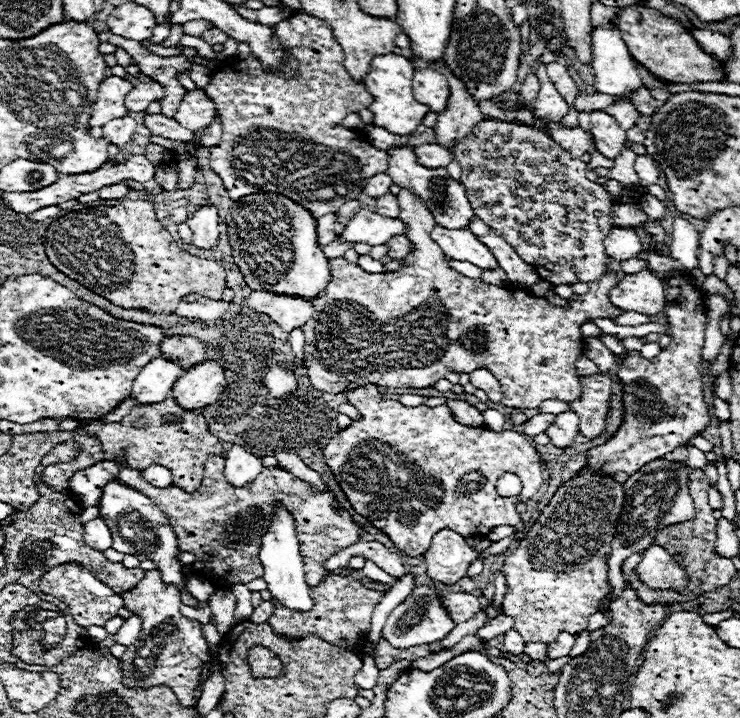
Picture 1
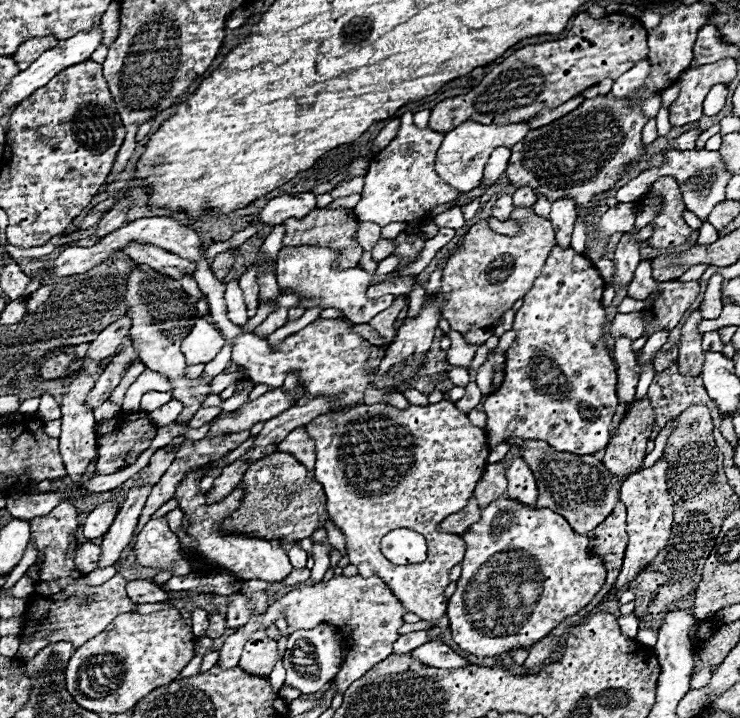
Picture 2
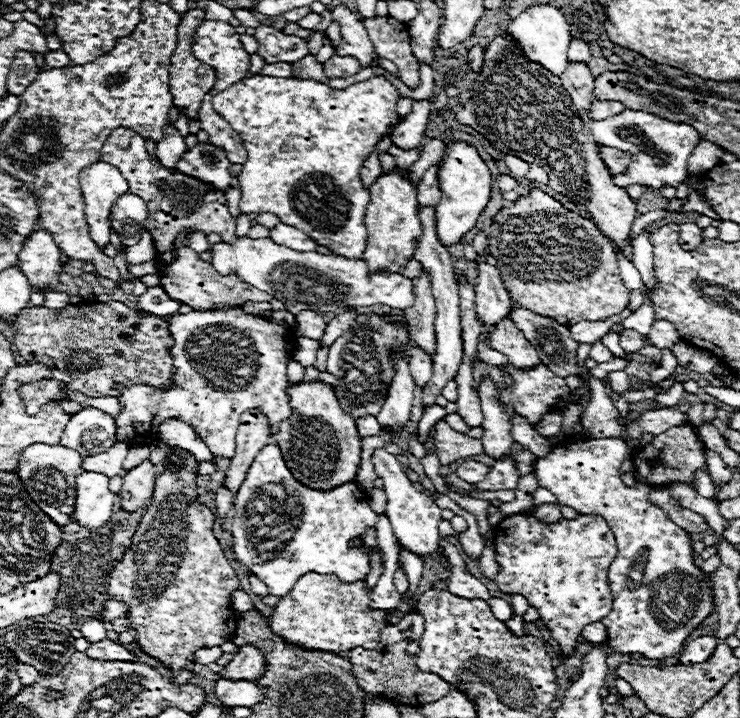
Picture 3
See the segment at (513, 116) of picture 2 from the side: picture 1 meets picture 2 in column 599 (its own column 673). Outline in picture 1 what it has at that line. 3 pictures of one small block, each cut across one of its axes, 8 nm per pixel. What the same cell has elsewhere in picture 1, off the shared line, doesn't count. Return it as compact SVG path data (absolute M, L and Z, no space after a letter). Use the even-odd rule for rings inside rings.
M640 4L622 6L618 16L612 18L612 24L620 30L622 40L628 46L630 56L642 64L650 74L664 82L680 82L680 84L694 84L694 82L724 82L724 68L722 64L706 54L700 44L692 38L692 34L674 18L664 16L654 8L646 8Z

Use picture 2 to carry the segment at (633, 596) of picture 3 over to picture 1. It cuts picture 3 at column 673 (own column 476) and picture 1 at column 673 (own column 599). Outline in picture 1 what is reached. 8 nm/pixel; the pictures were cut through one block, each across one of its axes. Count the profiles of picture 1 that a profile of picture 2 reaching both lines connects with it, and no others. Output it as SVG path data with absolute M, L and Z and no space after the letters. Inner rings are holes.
M650 544L650 548L646 548L634 572L640 582L652 590L684 592L690 582L686 570L682 570L682 566L660 544Z

